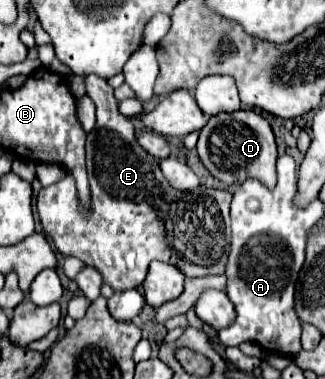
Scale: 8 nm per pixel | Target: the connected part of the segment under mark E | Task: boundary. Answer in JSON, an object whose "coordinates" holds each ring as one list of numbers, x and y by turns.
{"coordinates":[[89,74,85,76,85,86,87,96,97,106,97,126,87,136,87,174,91,186,89,210,81,214,71,174,67,174,65,178,47,188,41,188,37,194,39,220,45,234,53,240,55,248,63,256,75,256,85,264,95,266,101,272,103,282,107,282,113,290,127,290,141,286,151,260,173,264,185,276,223,274,231,238,231,226,229,226,231,192,205,186,199,186,197,190,191,192,173,190,165,180,165,176,161,174,159,162,139,146,133,122,119,114,113,88,107,84,107,80]]}

